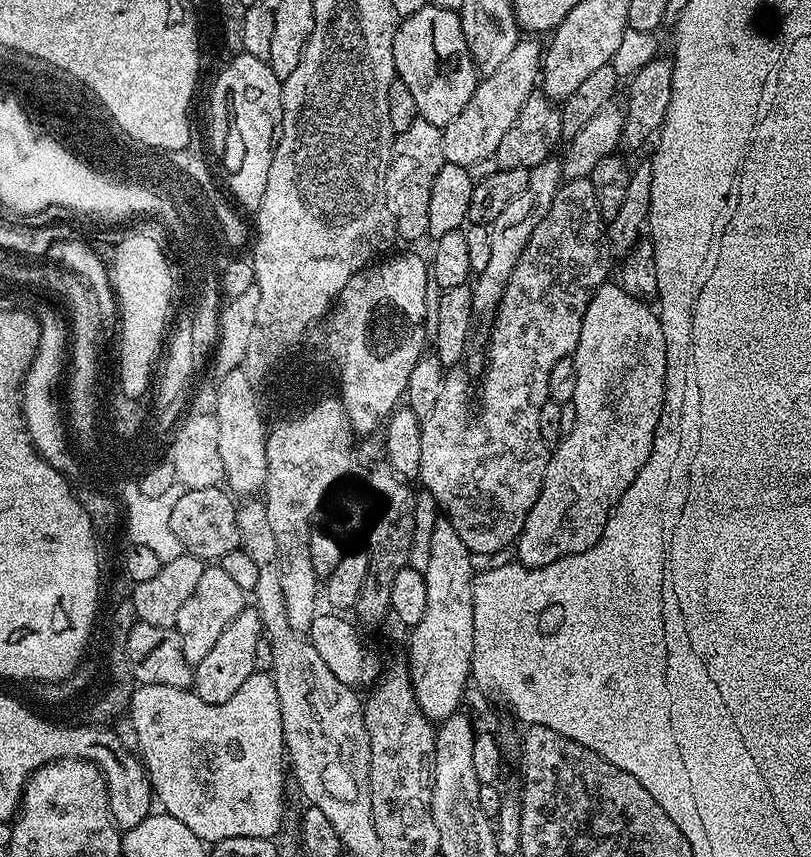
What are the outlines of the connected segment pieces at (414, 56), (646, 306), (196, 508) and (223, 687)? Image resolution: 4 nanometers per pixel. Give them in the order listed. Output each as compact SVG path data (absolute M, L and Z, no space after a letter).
M431 3L418 10L418 14L410 14L397 23L394 34L394 66L398 79L409 88L410 94L414 94L414 102L420 111L419 119L431 124L443 126L454 122L454 118L458 118L458 114L466 110L466 102L470 102L478 83L478 69L466 46L460 13L442 10Z
M606 282L600 286L590 298L590 306L586 306L586 314L582 318L582 334L574 353L576 369L578 370L578 387L574 390L572 403L574 404L574 409L577 410L577 422L574 425L574 430L564 434L560 443L551 449L546 474L542 482L542 490L538 494L538 502L534 502L534 506L524 523L524 529L520 532L520 536L514 545L515 559L527 568L545 568L550 562L558 562L564 556L572 556L575 552L590 550L590 546L594 546L598 542L598 538L602 538L602 530L606 526L608 517L612 515L612 510L622 498L622 494L626 494L630 482L634 482L634 478L645 471L644 467L647 466L648 459L653 459L654 456L656 427L665 415L664 380L668 376L666 374L666 338L662 338L660 318L654 311L653 305L632 296L623 286L612 283Z
M220 486L181 491L174 510L170 510L170 530L174 530L187 555L205 562L218 562L230 550L241 547L236 506L237 501Z
M245 606L238 614L238 618L234 618L234 622L230 622L230 626L222 630L218 642L214 642L214 646L210 649L210 654L206 654L202 662L194 665L192 688L196 696L207 704L221 704L226 702L226 698L238 694L238 686L242 686L242 682L246 682L246 678L250 678L250 674L256 671L254 652L264 635L258 610L254 606Z

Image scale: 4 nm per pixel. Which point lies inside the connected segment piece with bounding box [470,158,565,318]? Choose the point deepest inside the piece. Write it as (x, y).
(509, 233)

